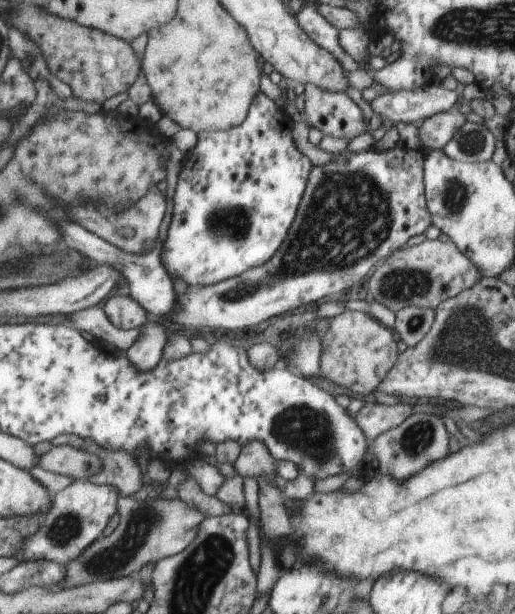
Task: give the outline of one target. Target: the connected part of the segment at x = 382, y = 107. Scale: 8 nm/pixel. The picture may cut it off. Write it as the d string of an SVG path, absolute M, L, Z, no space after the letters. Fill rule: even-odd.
M433 84L413 91L382 91L368 104L380 119L419 124L436 113L449 112L459 100L458 88Z

